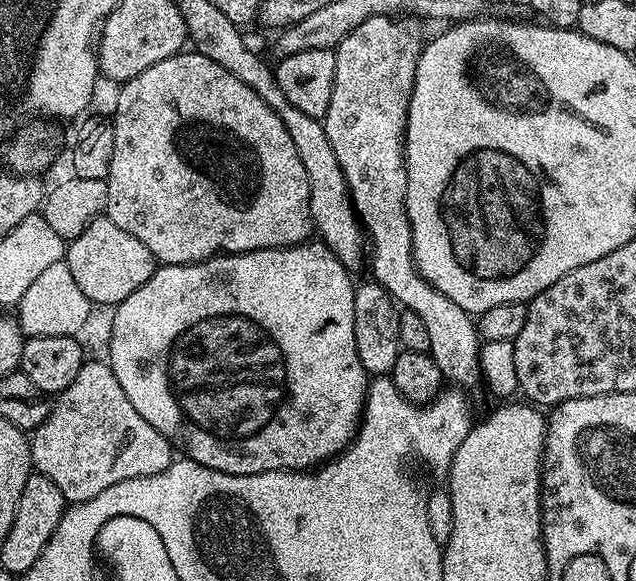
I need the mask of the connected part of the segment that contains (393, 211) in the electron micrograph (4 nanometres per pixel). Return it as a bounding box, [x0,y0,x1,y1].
[321,16,481,387]

